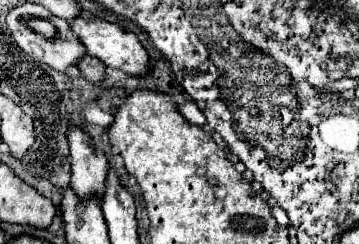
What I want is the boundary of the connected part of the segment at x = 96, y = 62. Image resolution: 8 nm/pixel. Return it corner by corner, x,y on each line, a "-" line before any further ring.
86,55
86,57
80,61
78,69
82,71
84,79
90,81
92,85
100,85
100,83
104,81
104,77
106,77
106,65
104,65
100,59
90,57
90,55

